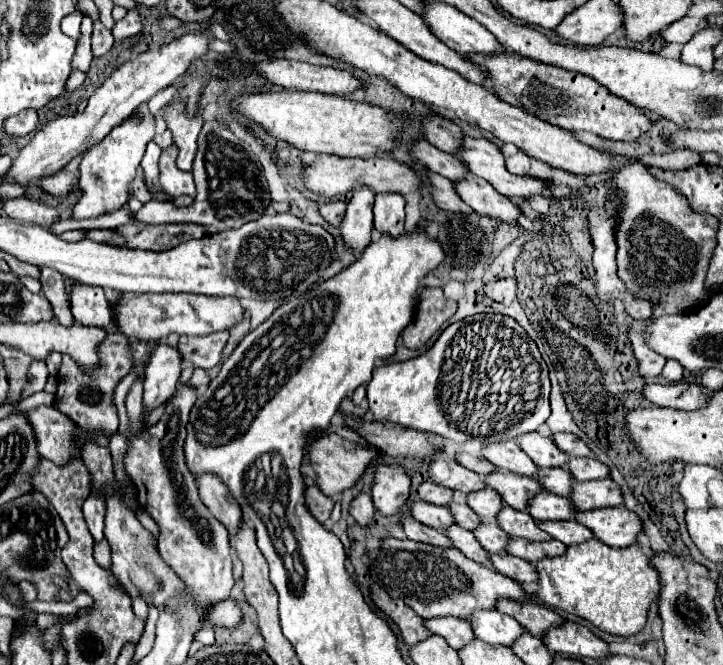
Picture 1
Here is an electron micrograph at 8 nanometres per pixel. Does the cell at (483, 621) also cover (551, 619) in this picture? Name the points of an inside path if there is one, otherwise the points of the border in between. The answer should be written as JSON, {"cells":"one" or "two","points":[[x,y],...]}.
{"cells":"two","points":[[497,611],[503,612],[504,614],[507,614],[508,616],[512,616],[512,618],[515,618],[525,628],[525,631]]}

